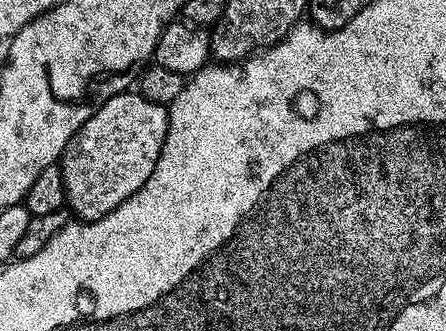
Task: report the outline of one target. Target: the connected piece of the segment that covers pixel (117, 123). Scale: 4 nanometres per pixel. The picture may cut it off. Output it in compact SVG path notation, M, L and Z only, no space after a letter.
M134 90L120 92L99 106L92 118L88 118L88 122L84 122L84 126L80 126L78 133L70 139L60 157L63 188L66 191L69 211L74 211L82 222L103 220L104 214L114 212L120 202L129 201L134 192L140 190L144 182L148 182L148 174L152 174L156 162L160 160L160 150L168 135L169 121L167 105L148 102L148 98Z

